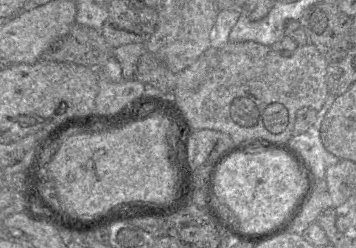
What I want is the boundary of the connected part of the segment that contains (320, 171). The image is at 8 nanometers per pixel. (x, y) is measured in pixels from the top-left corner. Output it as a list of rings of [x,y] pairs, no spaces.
[[[329,94],[323,107],[318,111],[315,123],[303,134],[289,140],[290,147],[297,152],[310,166],[313,174],[324,180],[328,167],[337,164],[340,159],[327,151],[322,144],[320,129],[325,115],[336,100]]]

